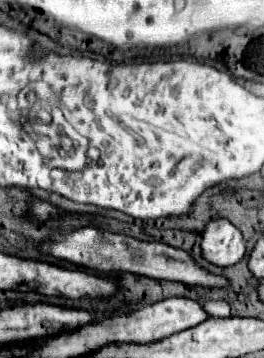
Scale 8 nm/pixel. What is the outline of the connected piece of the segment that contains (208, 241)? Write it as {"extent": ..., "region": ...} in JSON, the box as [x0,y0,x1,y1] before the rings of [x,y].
{"extent":[200,218,246,266],"region":[[[226,218],[206,224],[200,240],[202,258],[214,266],[232,266],[246,254],[246,242],[240,230]]]}

